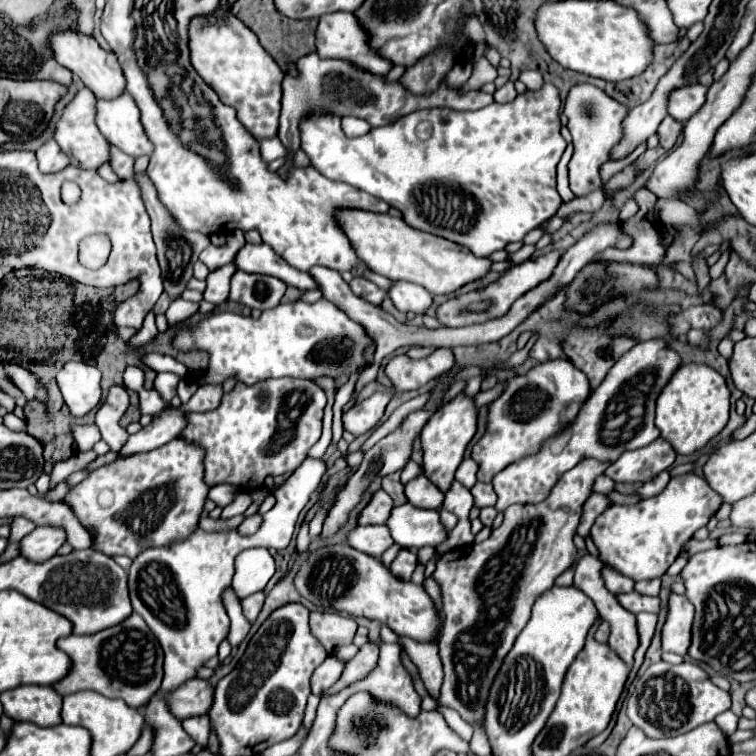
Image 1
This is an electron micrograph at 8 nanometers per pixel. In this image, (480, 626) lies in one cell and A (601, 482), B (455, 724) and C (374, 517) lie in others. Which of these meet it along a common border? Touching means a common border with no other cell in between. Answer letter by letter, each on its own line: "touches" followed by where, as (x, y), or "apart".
A: touches (594, 480)
B: touches (458, 713)
C: apart

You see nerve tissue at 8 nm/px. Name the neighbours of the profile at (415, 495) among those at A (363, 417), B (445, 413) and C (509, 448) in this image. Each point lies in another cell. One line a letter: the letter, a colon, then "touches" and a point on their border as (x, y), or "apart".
A: apart
B: touches (434, 484)
C: apart

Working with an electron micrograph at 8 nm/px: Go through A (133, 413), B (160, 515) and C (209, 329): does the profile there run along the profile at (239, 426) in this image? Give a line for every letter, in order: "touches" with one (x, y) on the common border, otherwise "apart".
A: apart
B: touches (203, 460)
C: touches (273, 378)

